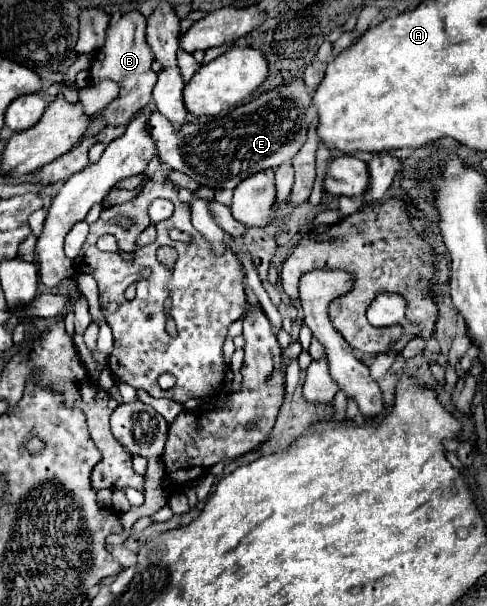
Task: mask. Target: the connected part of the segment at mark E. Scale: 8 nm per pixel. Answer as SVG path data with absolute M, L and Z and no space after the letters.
M294 79L272 91L260 93L256 99L236 107L224 117L206 123L186 123L178 131L174 131L164 115L154 111L148 119L148 133L152 133L152 139L156 141L160 161L170 169L182 171L198 185L210 189L234 189L246 177L294 159L298 147L306 141L308 125L302 115L304 103L310 101L312 97L308 95L304 81Z

